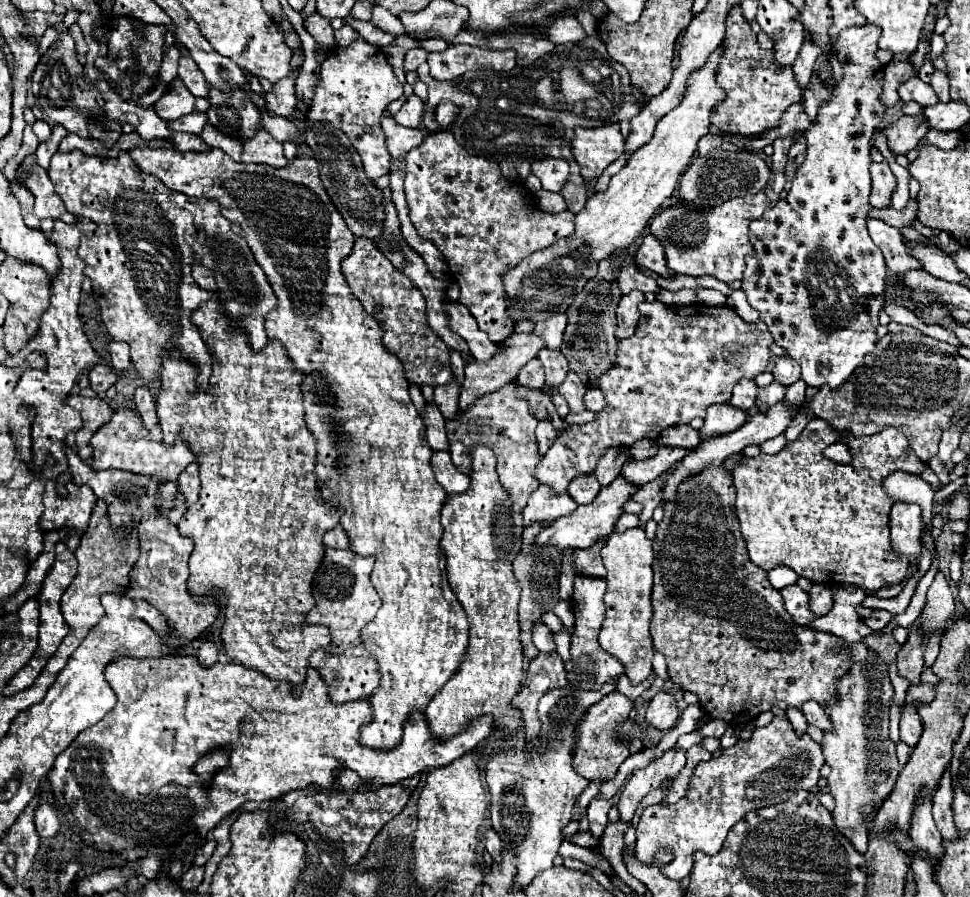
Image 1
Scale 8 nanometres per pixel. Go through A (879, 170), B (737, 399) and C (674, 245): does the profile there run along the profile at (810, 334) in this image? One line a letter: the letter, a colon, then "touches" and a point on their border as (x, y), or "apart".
A: touches (870, 184)
B: apart
C: touches (749, 238)

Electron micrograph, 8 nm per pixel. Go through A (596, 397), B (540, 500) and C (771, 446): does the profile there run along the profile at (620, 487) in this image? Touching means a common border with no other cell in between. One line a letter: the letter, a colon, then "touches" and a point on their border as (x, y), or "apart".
A: apart
B: touches (565, 514)
C: apart

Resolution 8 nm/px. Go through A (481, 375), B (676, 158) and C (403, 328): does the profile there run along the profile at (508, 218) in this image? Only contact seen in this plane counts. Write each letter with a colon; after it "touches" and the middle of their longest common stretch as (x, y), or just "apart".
A: touches (506, 338)
B: touches (524, 258)
C: apart

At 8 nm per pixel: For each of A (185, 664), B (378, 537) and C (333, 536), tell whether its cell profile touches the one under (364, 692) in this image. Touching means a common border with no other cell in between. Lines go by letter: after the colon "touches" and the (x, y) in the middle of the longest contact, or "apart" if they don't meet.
A: touches (328, 692)
B: touches (373, 617)
C: touches (336, 548)

